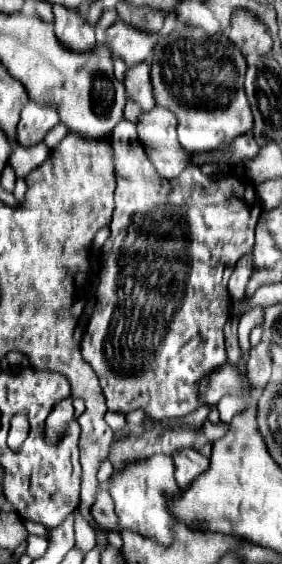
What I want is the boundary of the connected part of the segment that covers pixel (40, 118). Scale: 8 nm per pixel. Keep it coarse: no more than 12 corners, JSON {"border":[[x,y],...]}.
{"border":[[29,101],[17,123],[17,143],[41,143],[59,123],[53,105]]}

